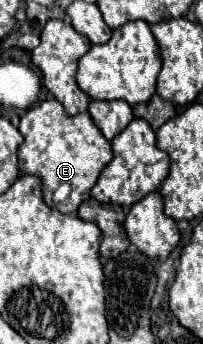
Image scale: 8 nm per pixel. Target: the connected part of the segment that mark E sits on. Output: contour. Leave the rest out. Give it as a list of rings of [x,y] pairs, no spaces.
[[[56,99],[42,101],[30,107],[20,119],[18,129],[24,137],[24,143],[18,147],[20,169],[42,179],[44,201],[48,207],[62,213],[76,213],[80,203],[90,197],[102,169],[114,157],[110,141],[132,119],[132,107],[126,101],[90,101],[88,111],[78,115],[66,115],[62,103]]]

